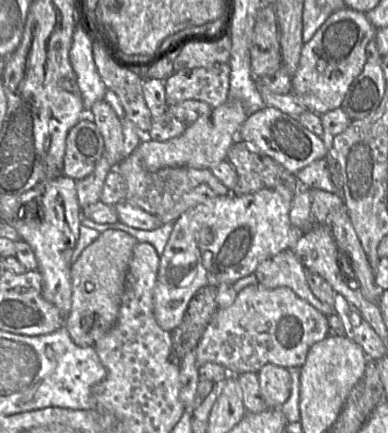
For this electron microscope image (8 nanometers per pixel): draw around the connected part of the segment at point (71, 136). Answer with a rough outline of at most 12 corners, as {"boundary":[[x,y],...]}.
{"boundary":[[89,117],[66,138],[64,174],[75,181],[93,172],[105,152]]}

